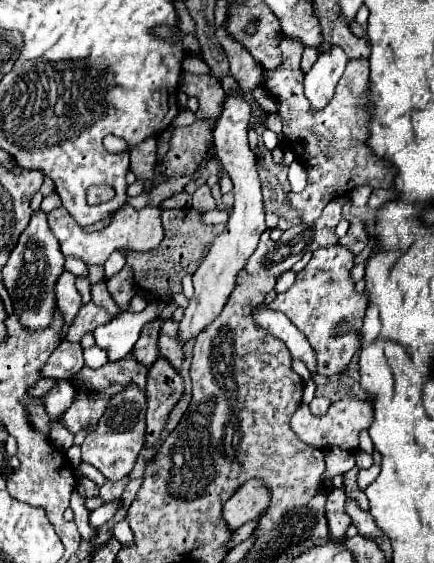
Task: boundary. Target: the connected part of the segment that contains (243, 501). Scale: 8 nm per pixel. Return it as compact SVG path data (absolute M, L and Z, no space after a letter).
M247 481L243 487L239 487L233 497L225 503L223 517L233 523L231 529L239 529L243 523L253 521L261 511L265 511L269 505L269 491L261 481Z

